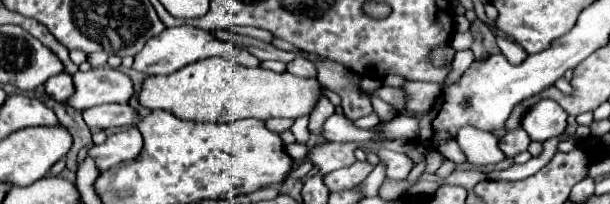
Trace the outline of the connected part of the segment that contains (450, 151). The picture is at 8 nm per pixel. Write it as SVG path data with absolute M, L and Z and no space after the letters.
M451 140L441 145L440 148L436 148L436 150L438 150L444 158L448 158L448 160L452 160L452 162L456 162L456 164L468 164L468 160L466 160L466 156L464 156L464 152L460 150L460 146L456 140Z

